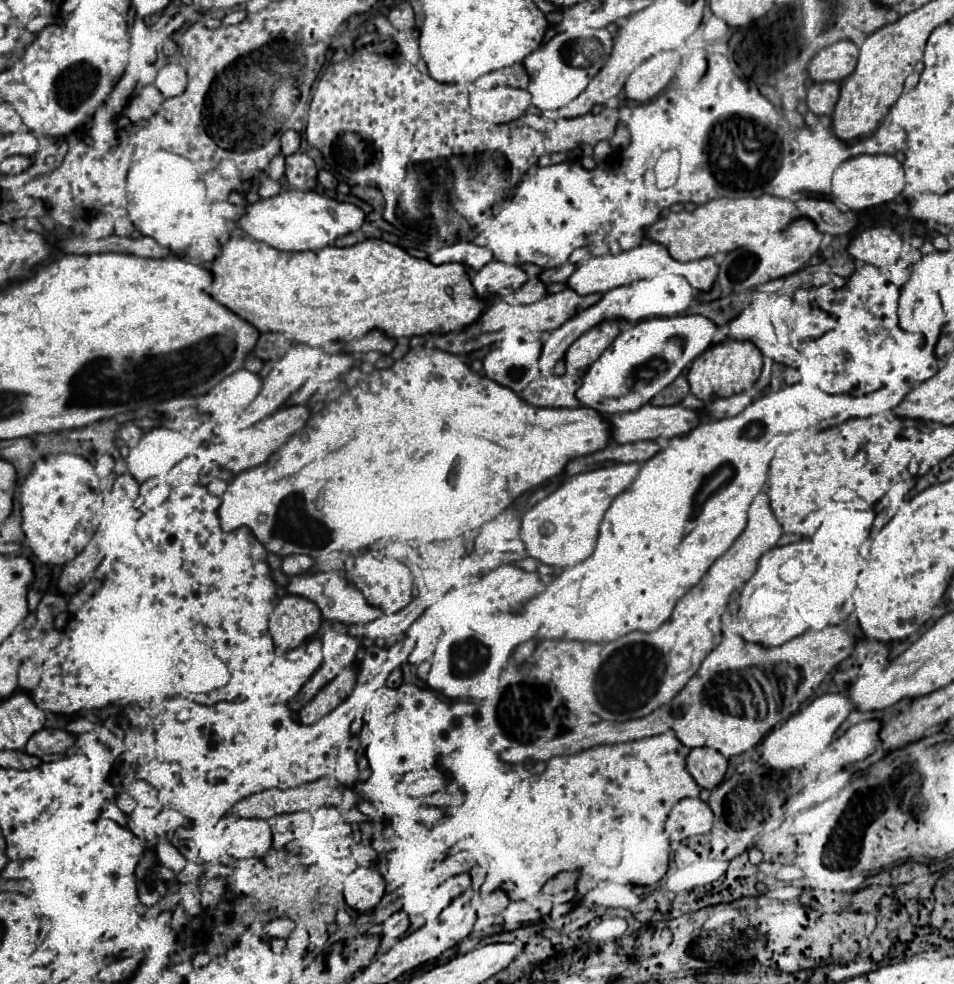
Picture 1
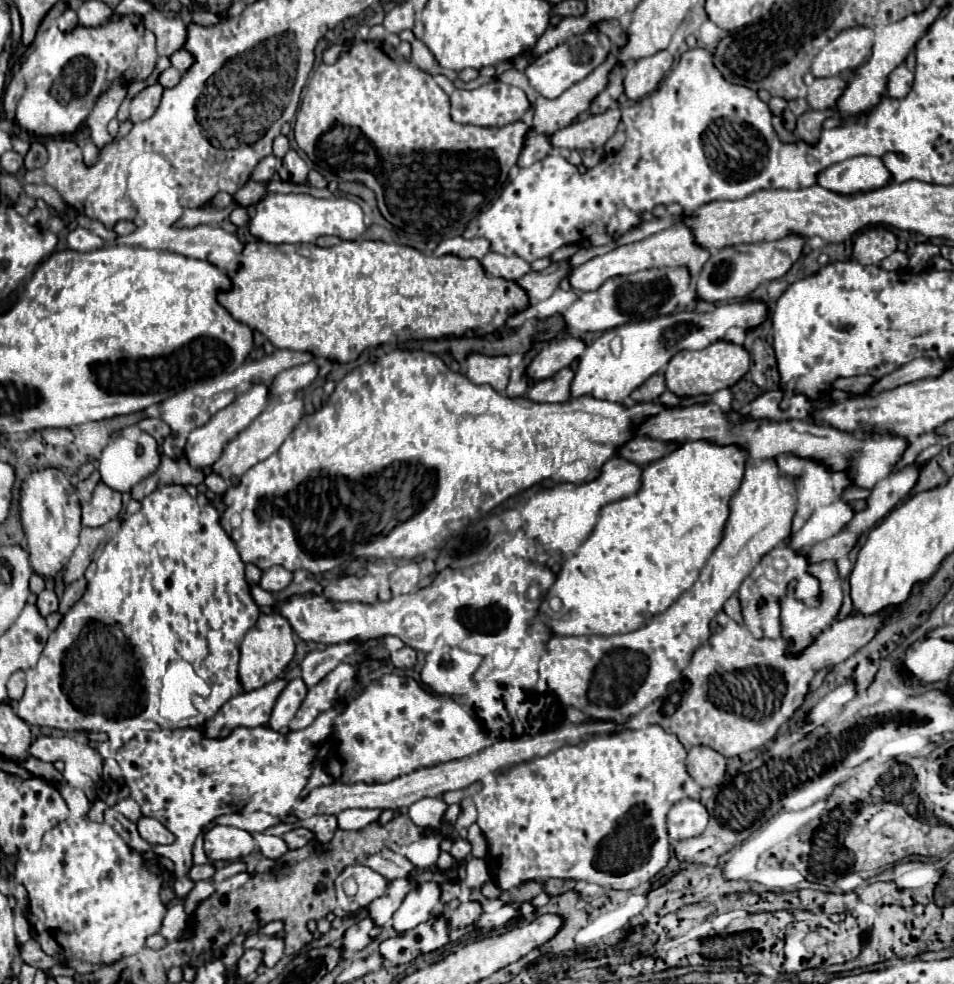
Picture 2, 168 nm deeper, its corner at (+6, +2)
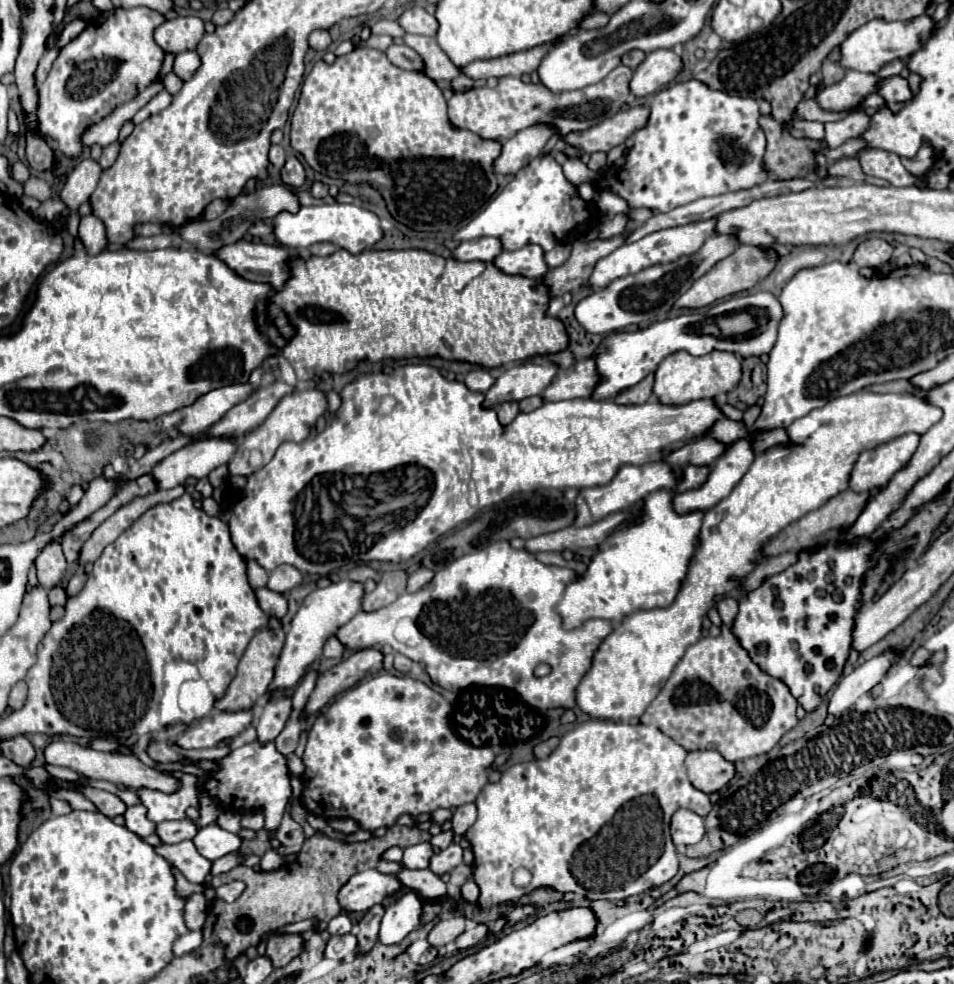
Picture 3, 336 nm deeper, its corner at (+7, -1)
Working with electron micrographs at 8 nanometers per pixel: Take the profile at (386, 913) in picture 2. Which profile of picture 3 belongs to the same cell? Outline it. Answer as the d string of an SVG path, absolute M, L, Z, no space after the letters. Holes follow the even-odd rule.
M381 904L373 906L359 922L359 932L357 932L357 946L359 946L359 956L365 956L373 944L377 942L377 926L381 924L381 914L385 908Z

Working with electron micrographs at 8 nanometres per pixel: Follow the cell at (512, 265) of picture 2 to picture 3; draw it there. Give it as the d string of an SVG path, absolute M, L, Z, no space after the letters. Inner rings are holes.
M529 244L513 252L507 252L507 250L501 252L495 258L495 266L507 274L521 274L527 278L541 278L549 270L545 262L545 252L537 244Z

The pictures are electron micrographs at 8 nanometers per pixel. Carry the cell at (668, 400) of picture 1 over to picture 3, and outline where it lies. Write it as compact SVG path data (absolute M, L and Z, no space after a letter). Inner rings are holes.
M647 374L641 382L637 382L637 386L631 386L629 390L621 390L621 394L617 394L615 402L617 404L643 404L651 398L651 390L653 390L653 374Z

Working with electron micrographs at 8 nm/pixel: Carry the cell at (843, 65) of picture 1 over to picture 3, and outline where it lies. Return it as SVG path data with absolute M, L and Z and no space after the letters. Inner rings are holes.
M927 14L915 16L911 20L901 22L885 22L885 20L871 20L857 28L843 44L841 44L841 66L859 70L859 72L879 72L885 64L893 60L907 60L911 54L921 50L925 42L933 36L935 20Z

